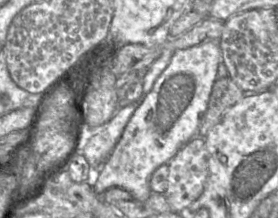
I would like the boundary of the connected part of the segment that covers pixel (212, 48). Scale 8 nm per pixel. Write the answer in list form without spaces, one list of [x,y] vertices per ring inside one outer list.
[[[219,41],[204,42],[173,53],[168,66],[157,78],[152,90],[142,98],[105,163],[92,180],[86,181],[93,184],[94,191],[98,195],[102,195],[110,188],[120,187],[138,201],[143,202],[150,197],[152,193],[150,180],[154,171],[162,164],[168,164],[182,145],[197,136],[208,108],[213,84],[217,80],[218,65],[222,61]]]

